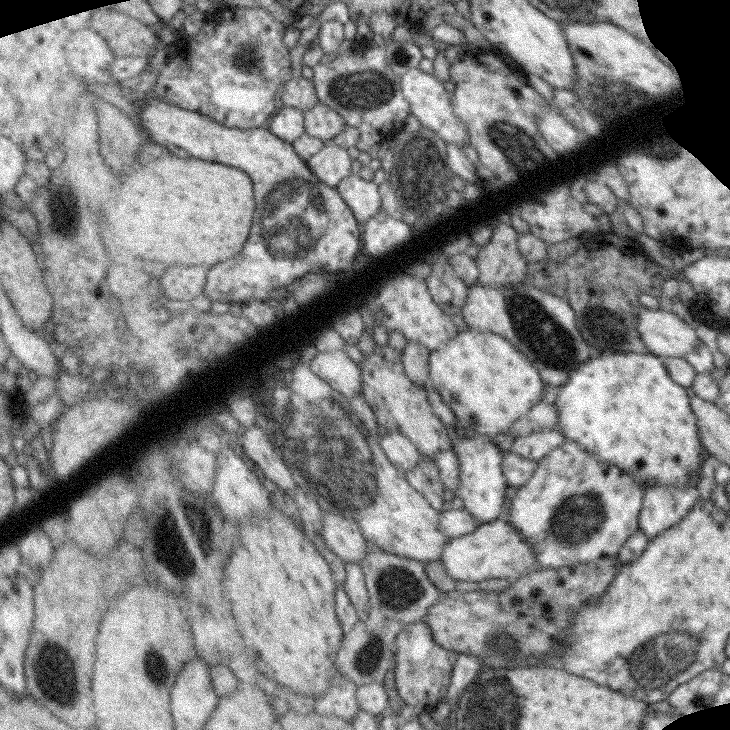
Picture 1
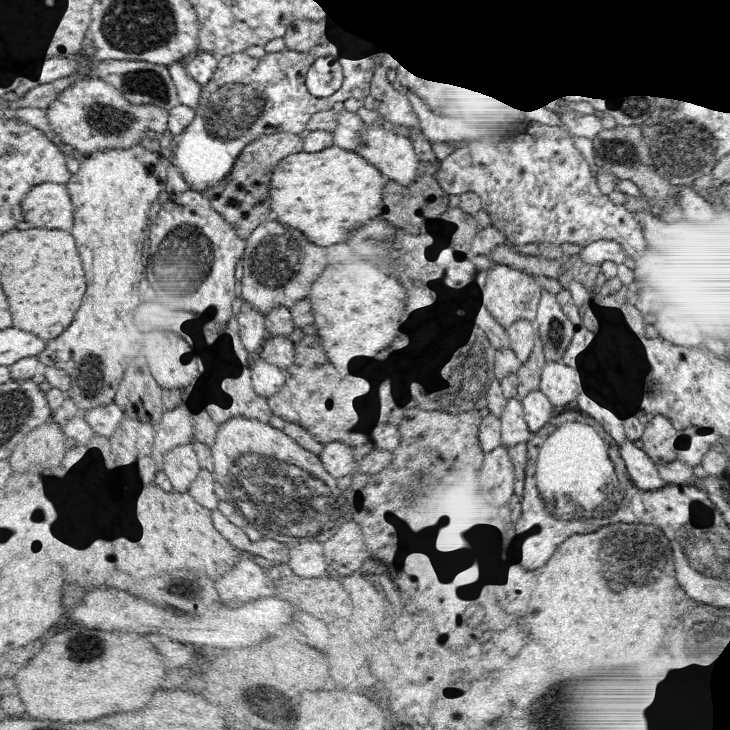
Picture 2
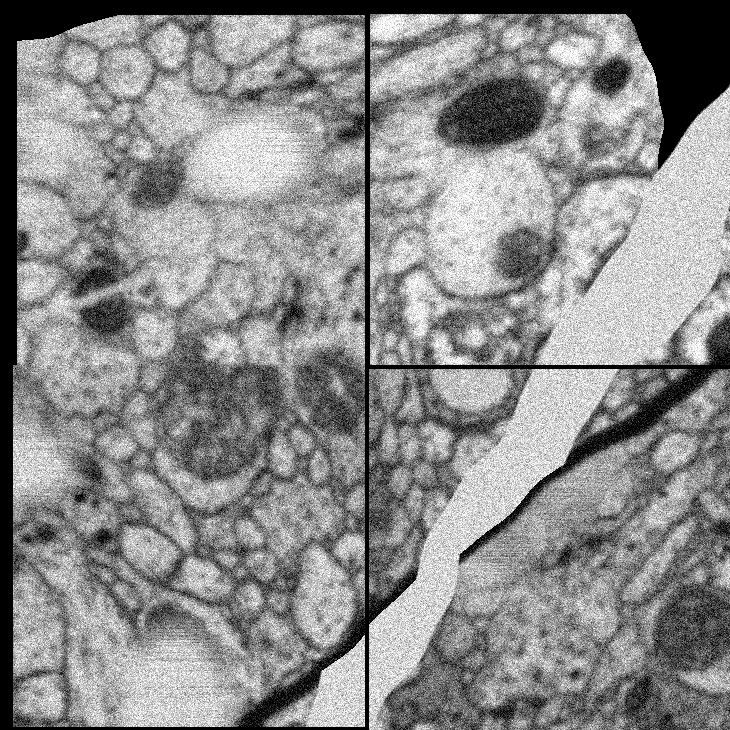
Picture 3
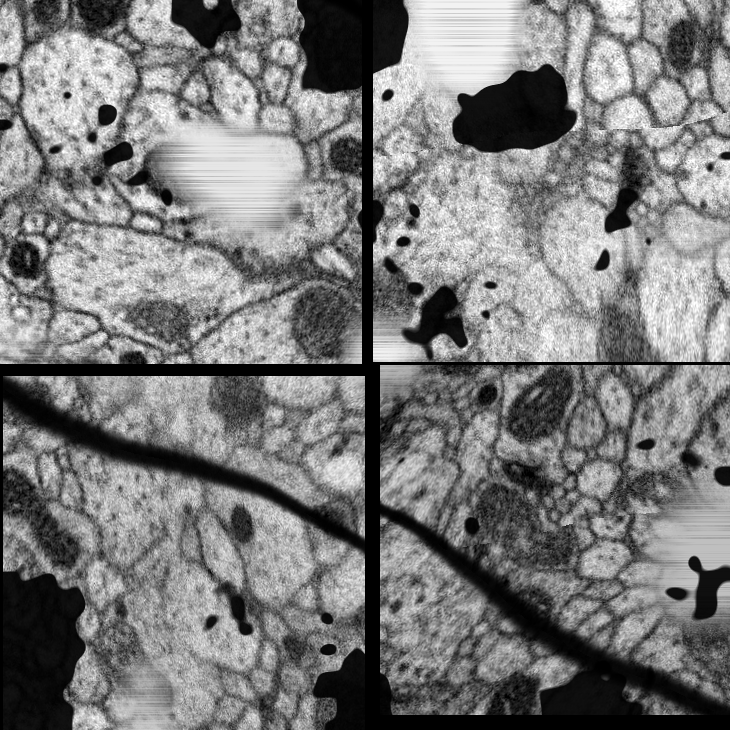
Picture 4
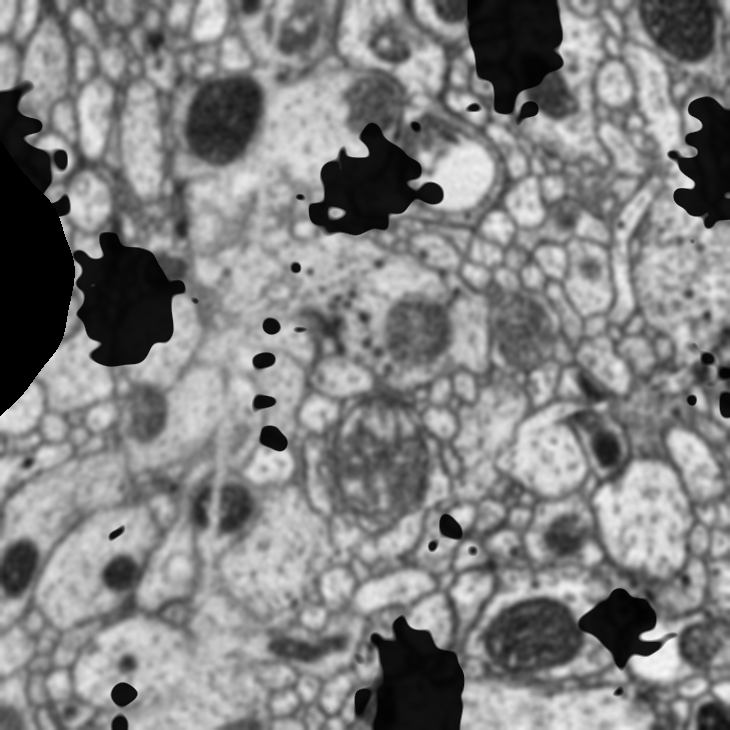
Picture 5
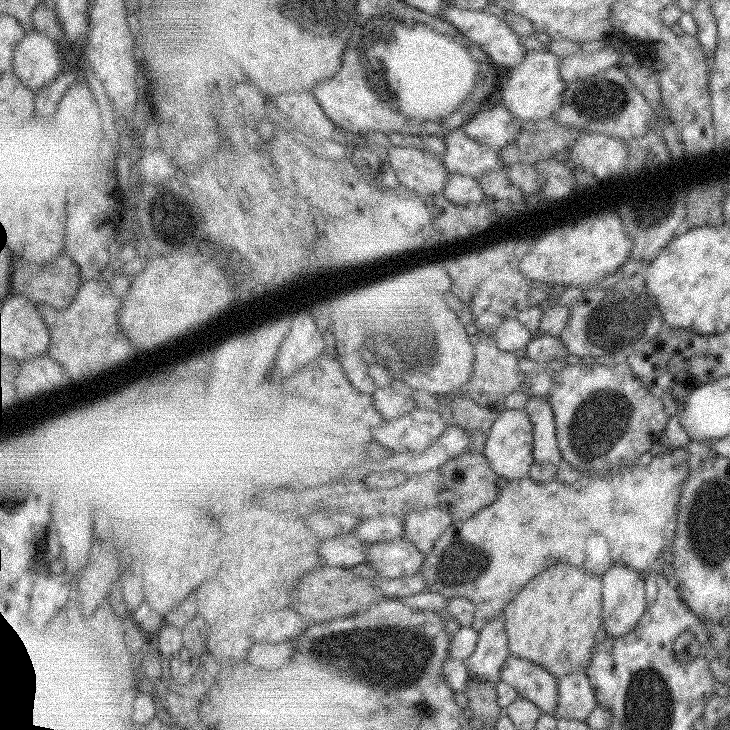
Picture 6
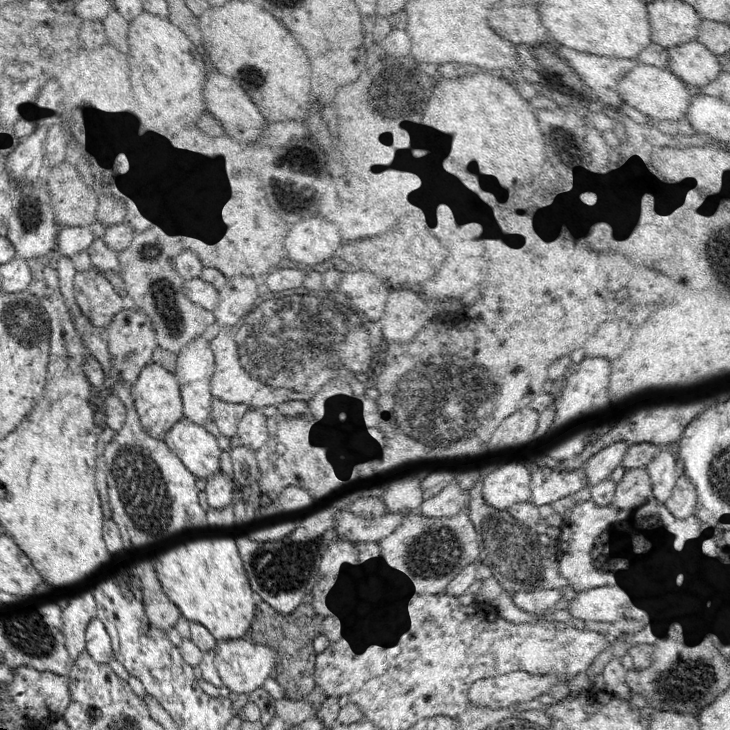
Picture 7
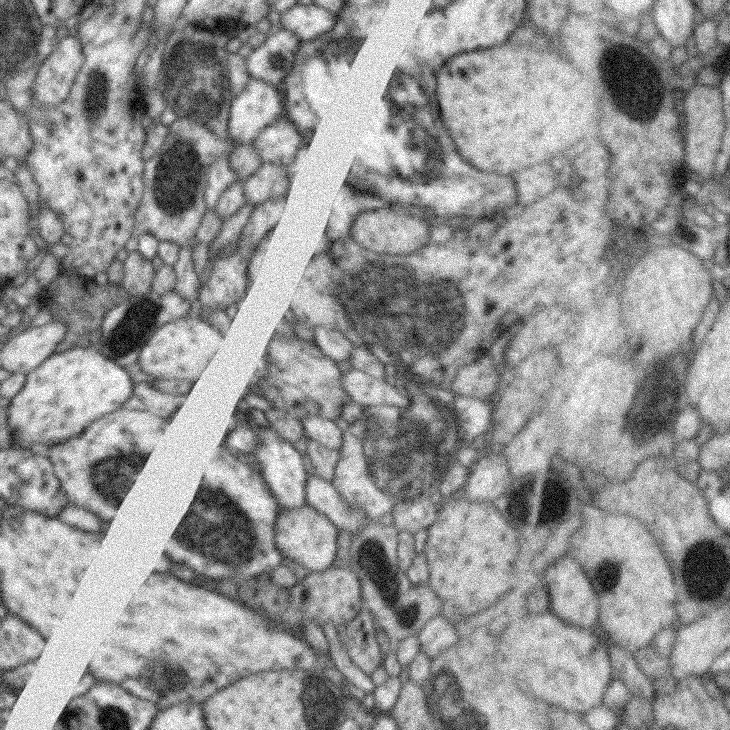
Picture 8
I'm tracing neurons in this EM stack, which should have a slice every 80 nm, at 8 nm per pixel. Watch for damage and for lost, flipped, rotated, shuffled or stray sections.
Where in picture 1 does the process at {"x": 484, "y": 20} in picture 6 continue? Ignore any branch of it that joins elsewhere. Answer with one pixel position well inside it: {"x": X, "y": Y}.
{"x": 362, "y": 199}

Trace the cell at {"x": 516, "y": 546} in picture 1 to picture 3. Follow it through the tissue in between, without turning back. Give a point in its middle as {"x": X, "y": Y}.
{"x": 151, "y": 553}

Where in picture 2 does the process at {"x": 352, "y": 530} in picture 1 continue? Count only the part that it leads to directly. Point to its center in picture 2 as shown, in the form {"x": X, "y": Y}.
{"x": 203, "y": 493}

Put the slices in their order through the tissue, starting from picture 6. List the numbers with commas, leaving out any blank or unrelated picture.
6, 2, 5, 3, 7, 8, 4, 1

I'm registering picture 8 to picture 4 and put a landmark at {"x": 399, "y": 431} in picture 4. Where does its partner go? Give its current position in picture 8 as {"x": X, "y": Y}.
{"x": 102, "y": 0}

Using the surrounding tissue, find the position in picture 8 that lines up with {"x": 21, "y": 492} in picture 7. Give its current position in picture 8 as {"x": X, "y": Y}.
{"x": 151, "y": 665}

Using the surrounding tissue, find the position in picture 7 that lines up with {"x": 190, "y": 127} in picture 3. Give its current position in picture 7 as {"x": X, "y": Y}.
{"x": 460, "y": 53}

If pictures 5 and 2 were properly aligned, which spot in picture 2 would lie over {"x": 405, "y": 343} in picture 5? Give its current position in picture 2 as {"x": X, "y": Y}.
{"x": 398, "y": 503}

